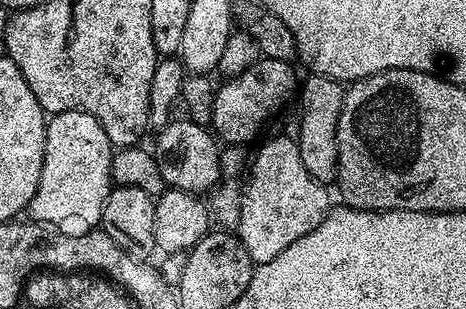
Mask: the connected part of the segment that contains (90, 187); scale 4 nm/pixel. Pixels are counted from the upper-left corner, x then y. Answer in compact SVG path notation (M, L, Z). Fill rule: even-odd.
M60 112L49 117L46 125L44 166L40 170L40 186L28 209L31 221L62 226L65 220L83 220L83 225L98 226L102 222L104 202L112 187L110 158L112 145L104 126L87 112Z

